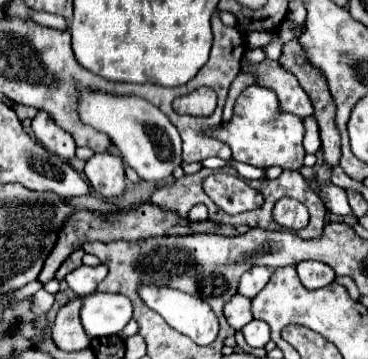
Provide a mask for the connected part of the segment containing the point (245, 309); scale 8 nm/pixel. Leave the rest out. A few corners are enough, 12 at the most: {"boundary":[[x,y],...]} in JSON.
{"boundary":[[236,294],[224,316],[234,330],[244,328],[254,316],[250,298]]}

